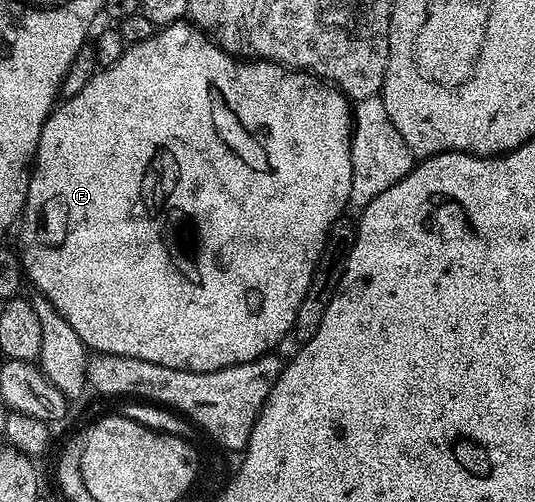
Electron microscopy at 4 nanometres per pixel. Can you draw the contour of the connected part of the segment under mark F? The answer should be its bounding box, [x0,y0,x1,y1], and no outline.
[17,21,353,371]

